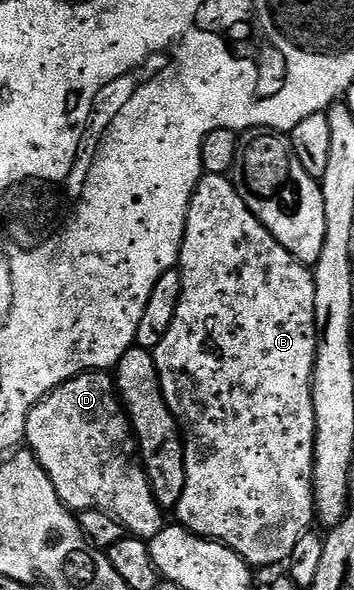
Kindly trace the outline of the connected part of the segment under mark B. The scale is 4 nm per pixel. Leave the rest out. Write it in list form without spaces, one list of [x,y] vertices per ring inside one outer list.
[[[205,174],[200,177],[198,186],[190,198],[188,217],[186,218],[186,230],[184,231],[184,241],[180,247],[178,271],[182,278],[182,294],[178,302],[178,310],[174,314],[174,322],[170,322],[170,330],[166,330],[166,338],[162,338],[162,342],[158,342],[158,346],[154,350],[156,369],[158,370],[158,378],[162,386],[162,394],[166,398],[166,406],[170,406],[170,410],[174,414],[176,423],[179,424],[184,438],[184,469],[186,470],[186,482],[182,490],[182,498],[174,509],[174,515],[180,519],[177,520],[179,527],[188,528],[194,534],[204,536],[207,540],[219,540],[221,544],[237,552],[247,564],[252,565],[253,569],[260,570],[260,568],[268,568],[271,564],[283,565],[294,550],[294,542],[298,542],[298,538],[302,538],[302,534],[309,531],[316,520],[316,489],[312,487],[312,479],[314,478],[314,442],[316,441],[316,418],[314,394],[312,393],[312,375],[314,374],[314,362],[316,361],[316,338],[318,333],[316,331],[316,315],[314,314],[314,278],[312,277],[312,268],[293,258],[290,254],[290,250],[286,250],[286,246],[282,246],[282,242],[278,242],[278,238],[274,238],[274,234],[270,234],[270,230],[266,230],[266,226],[262,226],[262,222],[258,222],[258,218],[249,210],[246,206],[246,202],[242,202],[238,190],[234,187],[228,176],[209,176]]]

